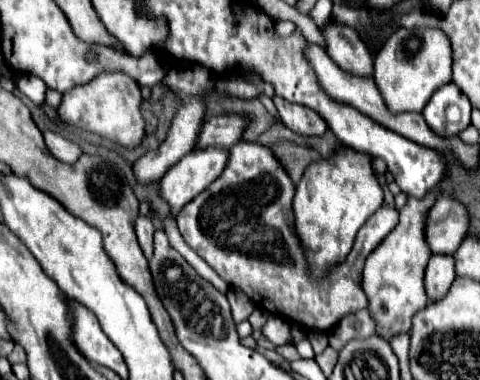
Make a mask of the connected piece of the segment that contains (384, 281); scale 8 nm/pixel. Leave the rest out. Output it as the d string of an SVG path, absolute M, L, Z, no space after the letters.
M440 188L428 192L420 200L408 196L406 206L400 210L400 222L396 228L366 258L362 286L368 296L368 310L376 320L376 332L386 340L394 334L408 332L412 326L412 316L428 304L424 292L424 270L432 252L426 242L426 218L438 196Z

